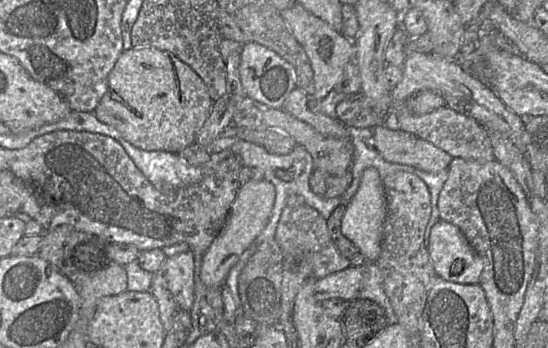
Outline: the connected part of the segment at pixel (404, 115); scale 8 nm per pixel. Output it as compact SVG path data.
M405 102L395 103L392 111L398 119L399 130L426 140L448 153L452 158L483 162L495 160L487 130L473 118L458 113L447 106L440 107L427 114L417 115L406 106Z

